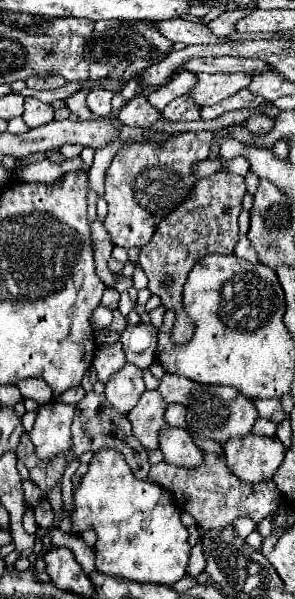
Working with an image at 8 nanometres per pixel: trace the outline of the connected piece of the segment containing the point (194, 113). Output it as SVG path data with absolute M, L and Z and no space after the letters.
M178 97L174 99L170 105L166 105L166 109L162 111L162 119L164 121L194 121L200 119L200 107L194 105L194 101L190 101L188 97Z

